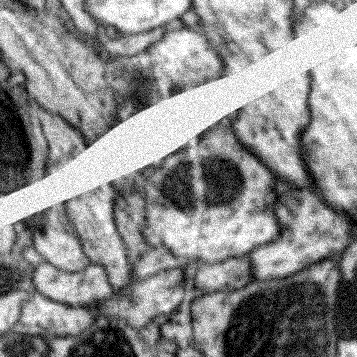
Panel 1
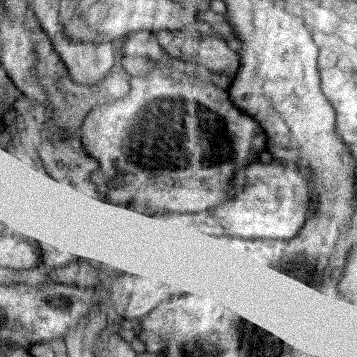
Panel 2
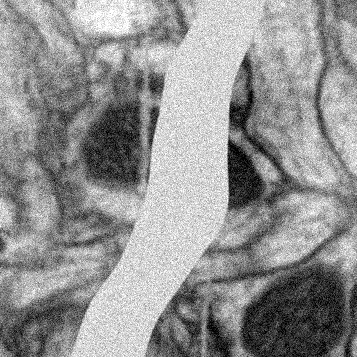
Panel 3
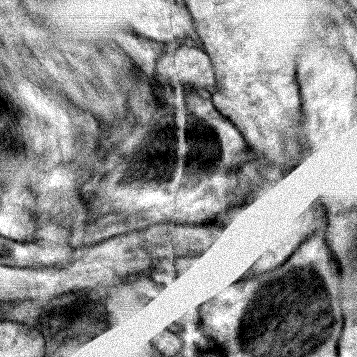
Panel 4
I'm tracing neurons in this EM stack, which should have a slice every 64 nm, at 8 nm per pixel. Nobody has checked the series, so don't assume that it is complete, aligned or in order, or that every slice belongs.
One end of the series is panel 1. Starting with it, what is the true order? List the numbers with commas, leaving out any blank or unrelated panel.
1, 4, 3, 2

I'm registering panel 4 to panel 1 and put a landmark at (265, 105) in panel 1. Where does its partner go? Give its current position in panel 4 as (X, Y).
(247, 85)

